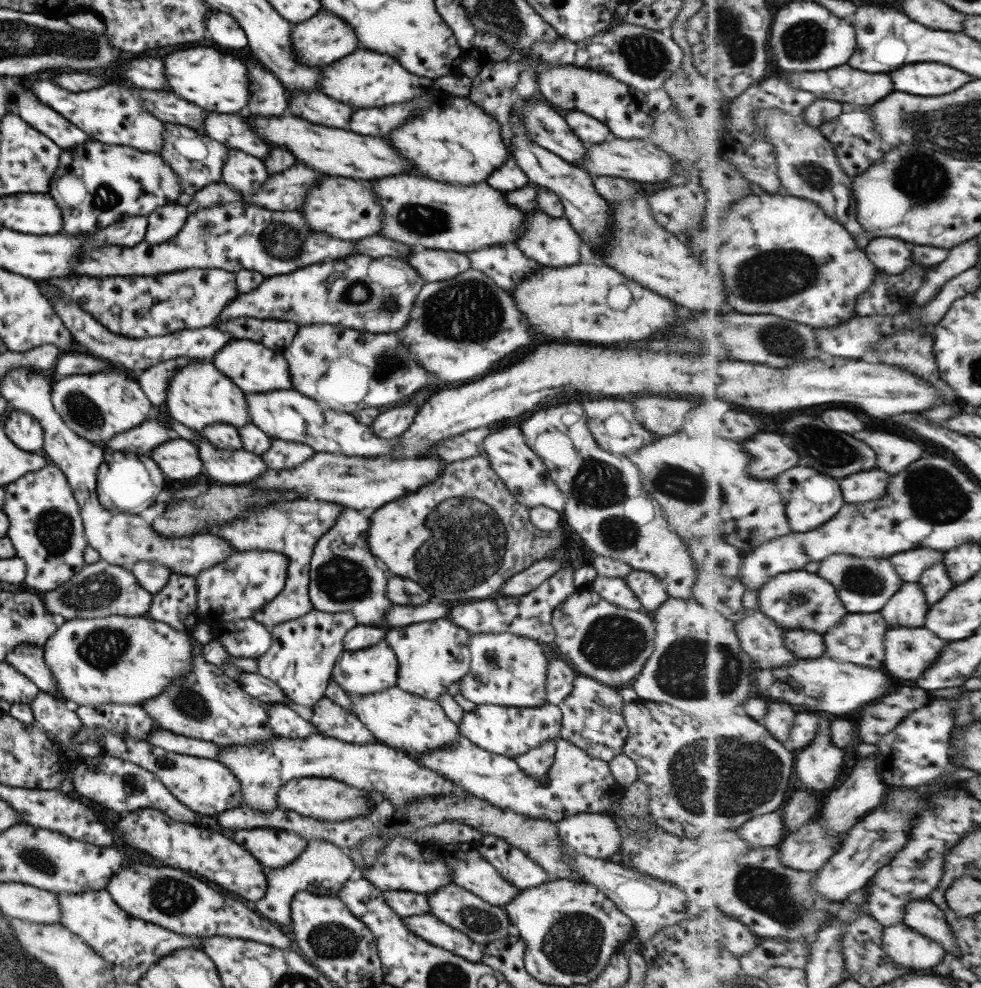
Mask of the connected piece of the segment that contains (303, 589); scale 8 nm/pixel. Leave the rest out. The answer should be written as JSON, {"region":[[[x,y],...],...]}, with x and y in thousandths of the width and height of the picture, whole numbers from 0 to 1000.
{"region":[[[321,505],[288,507],[261,516],[261,518],[255,518],[249,524],[228,528],[214,536],[214,539],[230,546],[240,556],[247,559],[253,559],[253,557],[277,558],[290,561],[294,565],[290,595],[279,604],[279,607],[267,612],[263,618],[259,618],[259,628],[276,636],[310,623],[320,616],[316,601],[314,601],[317,563],[324,546],[343,530],[349,514],[345,510]]]}

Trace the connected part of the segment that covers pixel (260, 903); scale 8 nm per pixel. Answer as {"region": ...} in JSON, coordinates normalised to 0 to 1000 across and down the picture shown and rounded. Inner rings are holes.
{"region":[[[328,850],[315,853],[311,862],[308,862],[298,874],[290,879],[271,880],[273,899],[271,905],[265,911],[261,911],[260,921],[281,936],[292,937],[297,934],[296,917],[300,906],[310,901],[322,906],[335,905],[343,908],[351,893],[359,887],[361,878],[362,874],[354,860]]]}

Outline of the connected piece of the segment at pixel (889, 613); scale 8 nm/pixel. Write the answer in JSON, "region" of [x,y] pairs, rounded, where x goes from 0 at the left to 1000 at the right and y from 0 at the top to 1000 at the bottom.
{"region":[[[924,589],[898,620],[910,636],[942,636],[949,612],[939,590]]]}

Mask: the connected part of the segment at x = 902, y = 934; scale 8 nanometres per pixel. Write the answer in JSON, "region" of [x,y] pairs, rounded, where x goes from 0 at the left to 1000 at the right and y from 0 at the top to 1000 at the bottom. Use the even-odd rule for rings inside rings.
{"region":[[[923,933],[902,938],[900,951],[917,982],[950,981],[965,968],[965,961],[956,951]]]}

